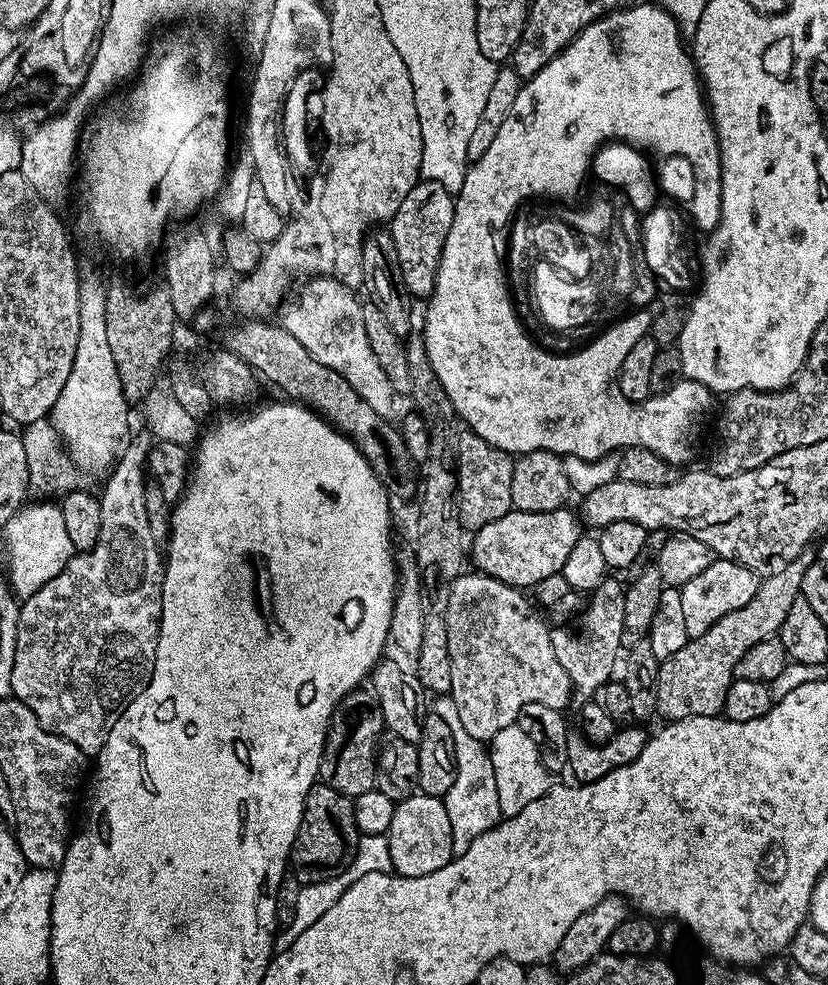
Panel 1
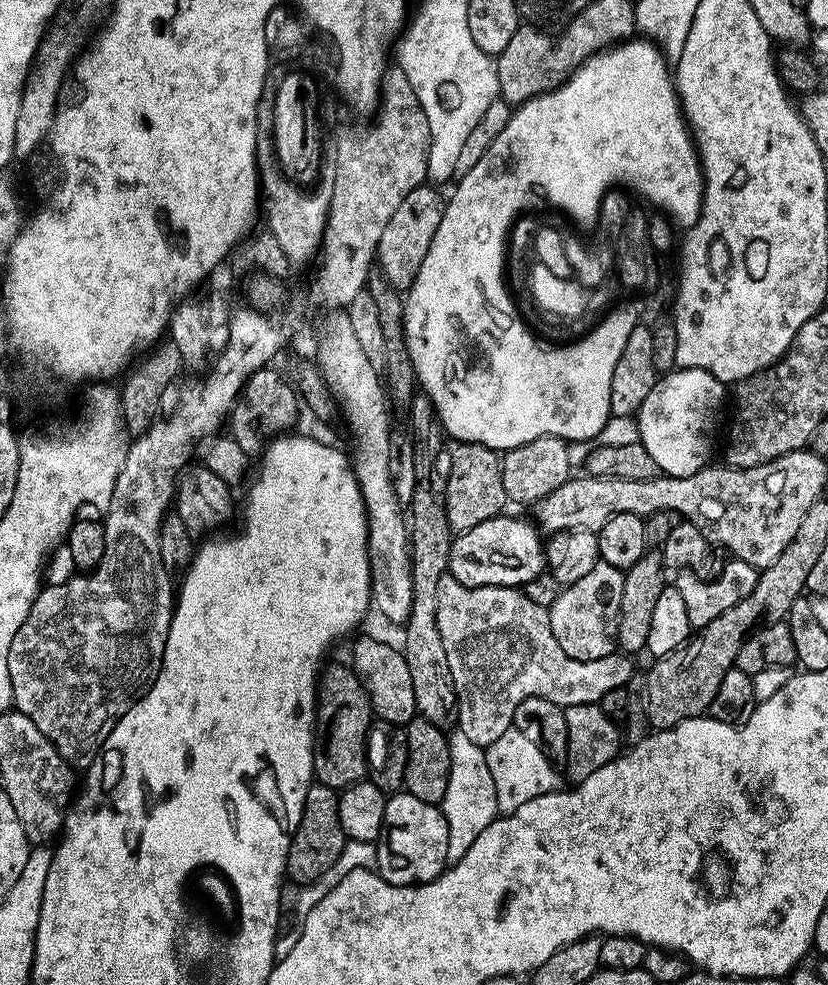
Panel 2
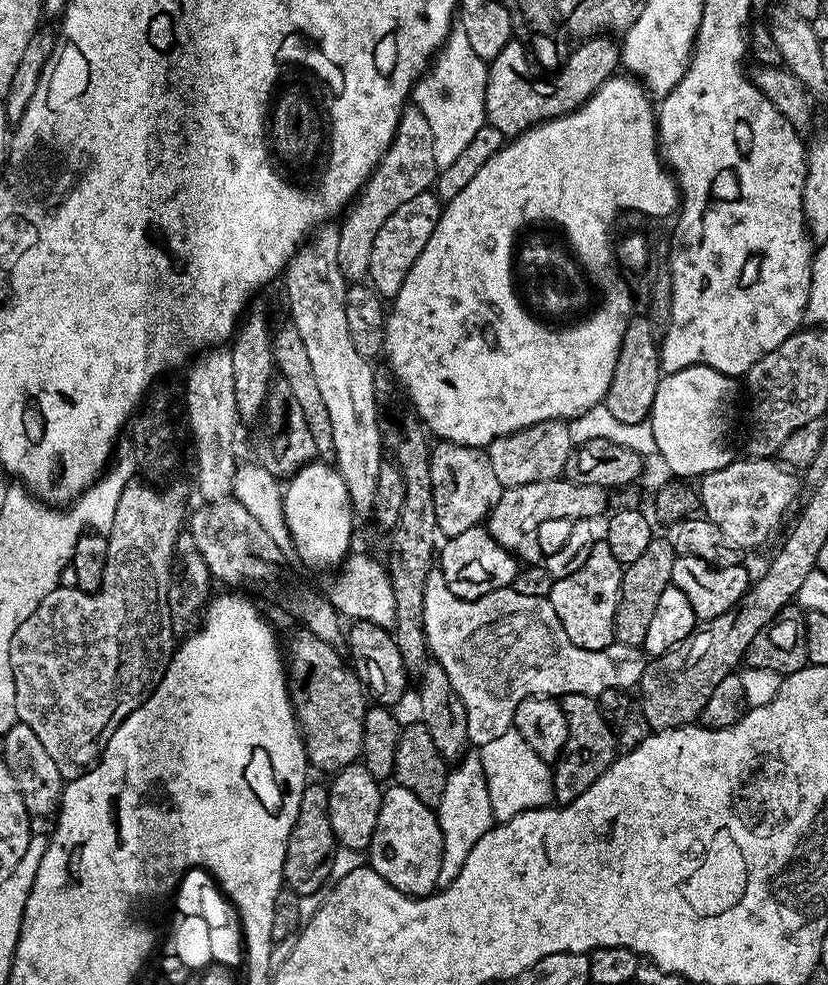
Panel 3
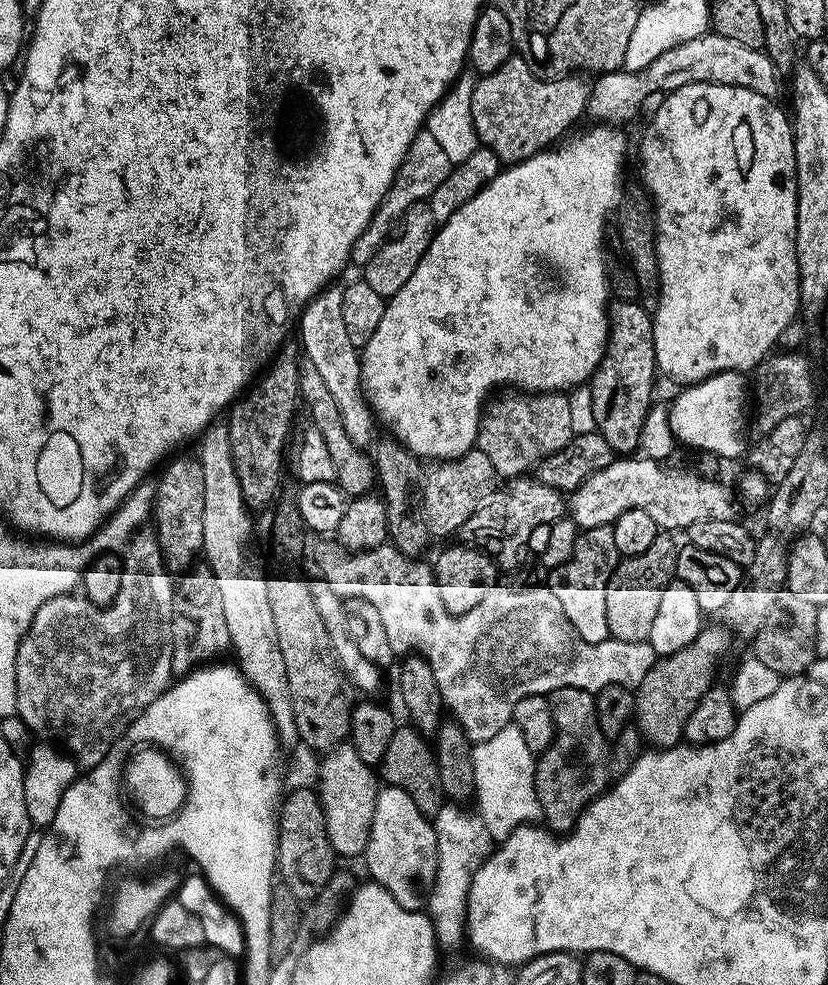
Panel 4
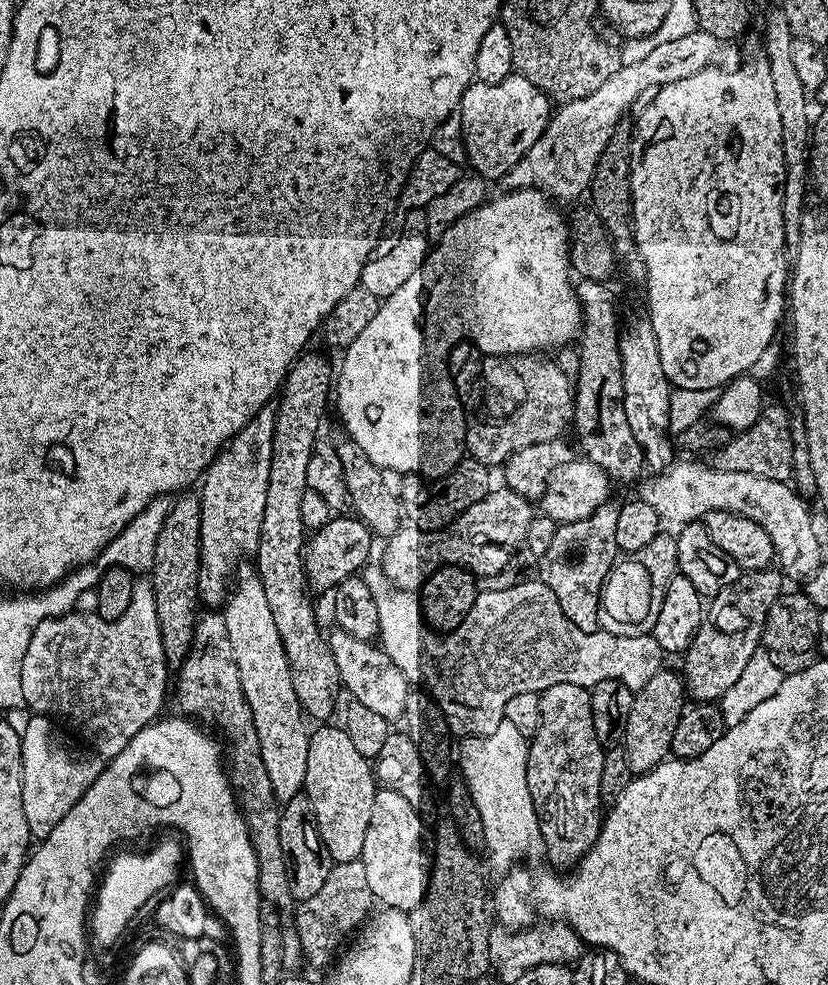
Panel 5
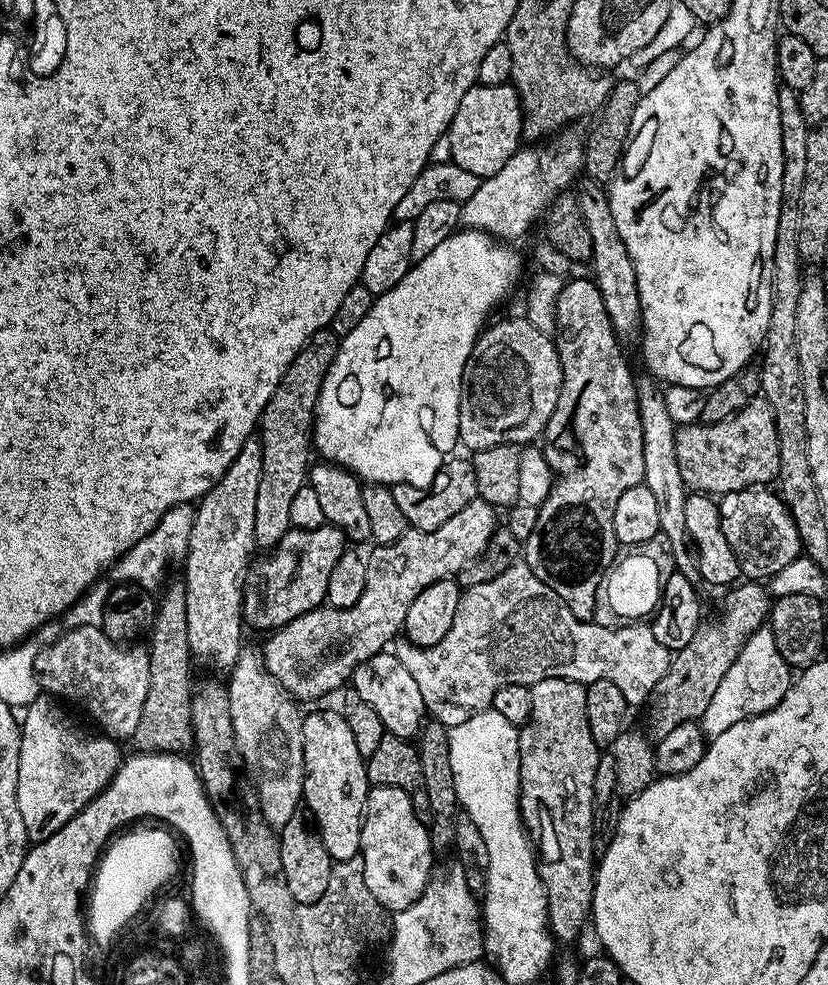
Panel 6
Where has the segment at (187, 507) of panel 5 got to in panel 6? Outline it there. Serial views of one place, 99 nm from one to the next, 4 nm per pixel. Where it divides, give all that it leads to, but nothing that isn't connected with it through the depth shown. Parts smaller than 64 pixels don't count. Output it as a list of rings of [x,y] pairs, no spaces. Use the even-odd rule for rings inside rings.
[[[169,583],[159,593],[156,606],[156,616],[152,620],[150,637],[152,644],[147,645],[150,658],[150,690],[146,690],[146,703],[142,706],[142,718],[138,722],[138,730],[134,730],[131,743],[136,743],[135,751],[141,752],[174,752],[184,754],[193,747],[192,739],[192,694],[194,679],[192,680],[192,664],[194,657],[190,650],[190,638],[186,638],[186,590],[183,583]]]

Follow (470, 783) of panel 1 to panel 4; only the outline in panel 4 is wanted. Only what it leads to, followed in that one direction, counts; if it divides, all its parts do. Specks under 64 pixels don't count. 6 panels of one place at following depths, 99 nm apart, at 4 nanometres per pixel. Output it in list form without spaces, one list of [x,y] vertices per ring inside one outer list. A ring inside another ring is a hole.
[[[446,802],[432,820],[432,828],[436,832],[438,866],[432,893],[428,895],[426,915],[432,921],[436,942],[441,949],[456,948],[460,943],[465,943],[470,882],[494,847],[490,830],[486,830],[482,818],[475,811],[468,810],[467,807]]]

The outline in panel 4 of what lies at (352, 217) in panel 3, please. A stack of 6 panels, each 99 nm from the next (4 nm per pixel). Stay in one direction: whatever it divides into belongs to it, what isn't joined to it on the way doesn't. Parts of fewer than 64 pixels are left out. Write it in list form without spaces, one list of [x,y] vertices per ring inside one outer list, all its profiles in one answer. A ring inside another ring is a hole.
[[[426,130],[417,132],[414,142],[410,142],[408,154],[404,157],[404,163],[400,166],[399,173],[386,197],[386,202],[381,204],[379,210],[372,215],[372,220],[368,223],[368,228],[362,234],[362,238],[358,238],[358,242],[354,242],[350,250],[350,260],[353,265],[366,265],[370,262],[370,258],[374,258],[374,254],[378,254],[378,250],[393,231],[394,218],[399,217],[402,211],[401,206],[417,203],[418,198],[432,196],[434,190],[438,190],[438,186],[446,182],[453,164],[450,158],[446,158],[446,153],[442,150],[443,145],[444,143],[437,142],[434,134]]]

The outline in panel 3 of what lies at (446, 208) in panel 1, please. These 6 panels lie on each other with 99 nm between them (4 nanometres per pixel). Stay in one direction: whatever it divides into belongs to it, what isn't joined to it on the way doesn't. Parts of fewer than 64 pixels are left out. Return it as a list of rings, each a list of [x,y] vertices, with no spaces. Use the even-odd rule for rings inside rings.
[[[435,191],[414,194],[407,202],[402,202],[382,230],[374,237],[374,247],[370,250],[370,266],[367,279],[381,298],[395,298],[398,290],[402,290],[402,282],[406,282],[406,274],[410,274],[410,266],[418,262],[418,254],[422,254],[426,242],[430,242],[430,234],[434,234],[434,226],[438,226],[438,218],[442,211],[442,201]]]

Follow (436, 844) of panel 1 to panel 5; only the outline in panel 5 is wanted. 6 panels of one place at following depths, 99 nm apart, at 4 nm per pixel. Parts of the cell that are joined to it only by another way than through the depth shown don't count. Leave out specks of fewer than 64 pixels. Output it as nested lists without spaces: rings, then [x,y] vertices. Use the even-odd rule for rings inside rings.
[[[380,788],[374,798],[374,810],[370,810],[370,826],[366,830],[366,842],[362,842],[360,861],[366,866],[366,879],[370,882],[370,890],[377,901],[381,900],[384,908],[393,908],[399,912],[411,914],[422,902],[428,889],[428,877],[432,874],[432,858],[429,845],[424,845],[424,828],[426,822],[402,798],[402,794],[394,794],[394,790]]]

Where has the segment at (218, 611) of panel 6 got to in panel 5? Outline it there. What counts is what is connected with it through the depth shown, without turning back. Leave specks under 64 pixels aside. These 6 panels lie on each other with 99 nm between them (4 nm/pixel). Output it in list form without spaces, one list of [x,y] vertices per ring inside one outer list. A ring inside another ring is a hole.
[[[272,406],[258,409],[238,431],[233,432],[232,439],[217,451],[203,473],[204,485],[198,489],[202,514],[198,590],[200,600],[208,606],[220,606],[227,601],[236,563],[243,558],[244,552],[255,553],[258,546],[269,489],[275,414]]]

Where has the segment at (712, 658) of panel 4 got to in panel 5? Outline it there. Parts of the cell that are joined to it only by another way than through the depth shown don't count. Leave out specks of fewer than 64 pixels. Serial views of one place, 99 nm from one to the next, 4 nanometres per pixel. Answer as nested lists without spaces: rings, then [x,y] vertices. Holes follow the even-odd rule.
[[[661,668],[654,678],[650,678],[650,682],[646,682],[646,686],[635,691],[621,744],[634,776],[654,771],[672,756],[674,729],[678,727],[678,718],[682,718],[686,707],[686,689],[683,675],[679,671],[671,672],[670,668]]]

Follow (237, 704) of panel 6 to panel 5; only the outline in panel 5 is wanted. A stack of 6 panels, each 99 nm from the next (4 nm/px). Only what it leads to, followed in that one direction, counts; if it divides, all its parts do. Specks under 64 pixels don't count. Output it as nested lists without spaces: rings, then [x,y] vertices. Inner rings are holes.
[[[256,574],[238,580],[222,608],[226,631],[230,633],[234,662],[238,662],[242,694],[250,708],[254,730],[258,732],[262,762],[266,765],[266,774],[270,777],[277,801],[283,802],[304,791],[310,728],[304,725],[304,710],[298,702],[298,694],[294,694],[286,650],[267,605],[262,582]]]

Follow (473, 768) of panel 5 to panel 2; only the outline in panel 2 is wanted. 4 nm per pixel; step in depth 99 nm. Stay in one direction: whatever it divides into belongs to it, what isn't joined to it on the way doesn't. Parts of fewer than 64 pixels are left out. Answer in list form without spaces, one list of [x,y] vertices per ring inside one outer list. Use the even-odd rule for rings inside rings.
[[[510,727],[506,730],[506,734],[494,738],[494,742],[488,745],[485,756],[491,777],[494,778],[494,794],[498,798],[500,814],[518,810],[518,806],[530,802],[530,798],[542,798],[542,794],[550,794],[561,787],[560,776],[556,773],[559,772],[557,765],[550,763],[546,754],[542,754],[542,750],[538,750],[538,746],[534,746],[534,742],[530,742],[530,738],[526,738],[526,734],[522,734],[517,728]]]

